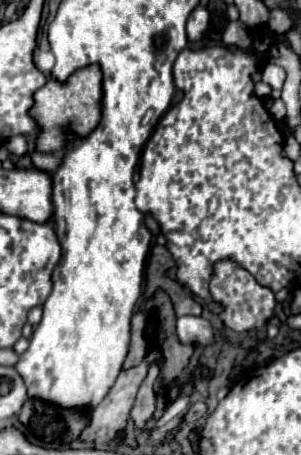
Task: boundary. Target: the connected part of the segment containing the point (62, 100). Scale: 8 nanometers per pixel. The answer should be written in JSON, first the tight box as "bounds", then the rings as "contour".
{"bounds":[31,65,101,153],"contour":[[[97,65],[77,71],[75,75],[69,77],[67,83],[49,79],[47,85],[35,93],[35,105],[31,109],[35,121],[43,127],[43,133],[37,139],[37,149],[43,153],[53,153],[57,149],[63,149],[67,145],[67,135],[63,133],[63,127],[67,125],[71,125],[71,129],[77,135],[87,135],[99,123],[101,117],[99,103],[101,103],[101,71]]]}

